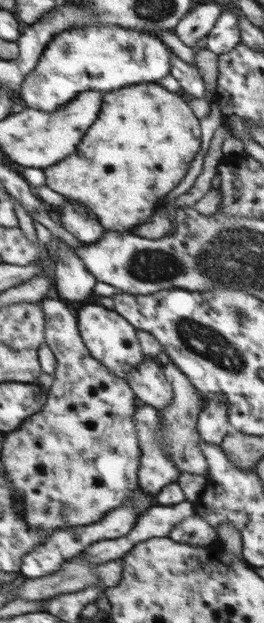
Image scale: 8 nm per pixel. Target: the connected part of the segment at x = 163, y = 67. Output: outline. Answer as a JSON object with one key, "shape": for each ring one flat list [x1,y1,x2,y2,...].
{"shape":[[88,26,78,27,60,33,45,49,38,68,25,80,20,91,20,97,29,107,56,113,77,99,82,92,114,91,124,89,136,83,161,83,173,74,173,57,176,55,156,34,127,29,126,27]]}

